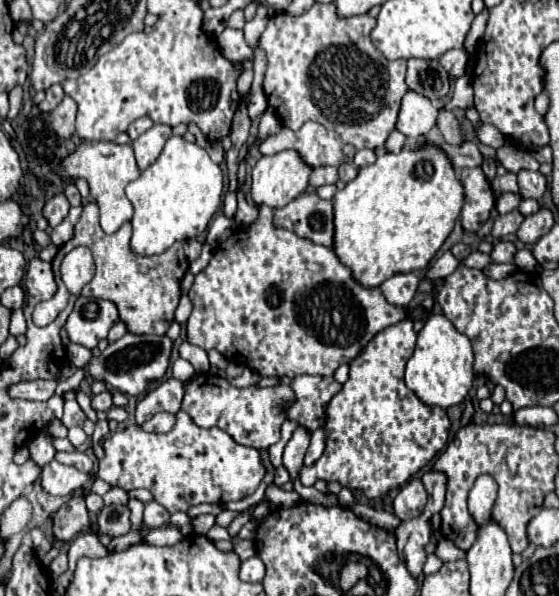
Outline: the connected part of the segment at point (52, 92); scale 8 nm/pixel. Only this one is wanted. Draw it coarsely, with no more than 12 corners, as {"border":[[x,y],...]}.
{"border":[[61,85],[47,89],[39,109],[49,113],[63,99]]}

